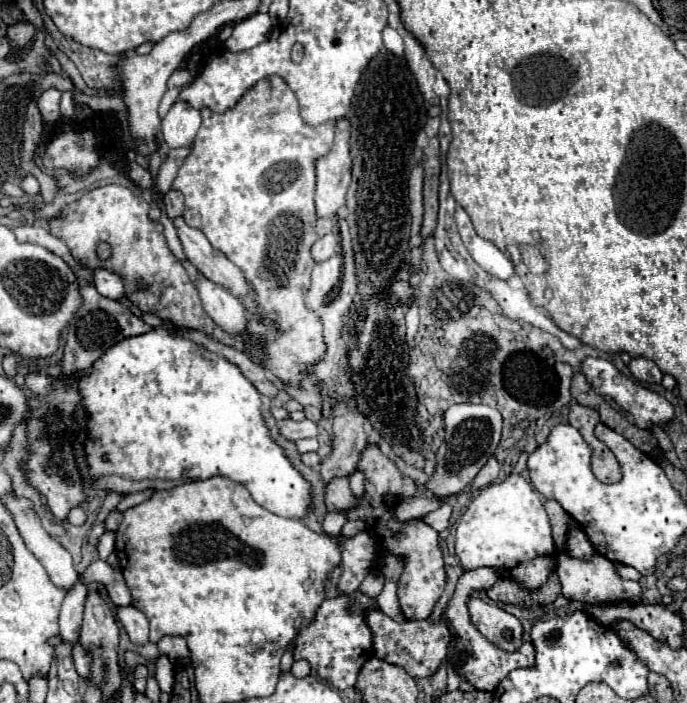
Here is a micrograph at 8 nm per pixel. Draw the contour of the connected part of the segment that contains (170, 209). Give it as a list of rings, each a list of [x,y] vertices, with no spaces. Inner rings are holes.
[[[175,189],[165,193],[165,205],[167,205],[167,215],[169,219],[175,219],[183,213],[183,195]]]

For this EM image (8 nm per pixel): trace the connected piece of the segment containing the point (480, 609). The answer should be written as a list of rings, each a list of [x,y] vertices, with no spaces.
[[[471,599],[469,601],[469,613],[471,613],[473,625],[497,649],[513,653],[523,645],[521,621],[517,617],[513,617],[511,613],[503,611],[501,607],[497,607],[495,603]]]

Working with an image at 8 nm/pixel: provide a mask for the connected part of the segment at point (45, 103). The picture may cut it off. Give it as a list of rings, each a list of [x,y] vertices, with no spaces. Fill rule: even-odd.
[[[47,89],[37,99],[37,107],[39,107],[39,113],[45,123],[55,123],[61,119],[59,101],[61,101],[61,91],[57,91],[57,89]]]

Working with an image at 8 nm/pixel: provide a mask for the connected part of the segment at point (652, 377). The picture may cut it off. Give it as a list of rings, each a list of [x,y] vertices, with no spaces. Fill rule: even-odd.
[[[637,357],[637,359],[633,359],[629,363],[629,369],[631,369],[631,373],[633,373],[635,379],[645,381],[645,383],[661,383],[661,379],[663,379],[661,369],[651,359]]]

